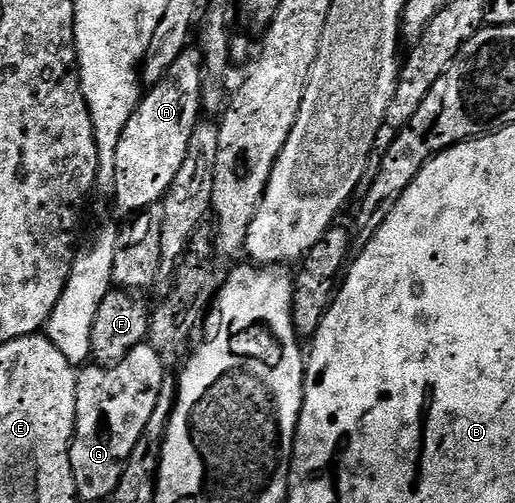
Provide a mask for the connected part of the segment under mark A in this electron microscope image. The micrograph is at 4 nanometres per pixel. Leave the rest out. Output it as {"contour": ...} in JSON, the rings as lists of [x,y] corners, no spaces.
{"contour":[[[186,49],[172,64],[172,68],[168,68],[166,75],[163,76],[159,82],[153,83],[153,85],[143,93],[142,103],[136,108],[136,112],[132,112],[128,124],[124,124],[124,132],[120,136],[120,144],[116,144],[116,156],[112,163],[112,169],[114,169],[114,202],[120,209],[127,210],[127,215],[133,216],[146,210],[149,206],[159,205],[162,199],[166,197],[172,180],[176,180],[176,172],[180,172],[180,164],[184,164],[184,156],[188,156],[188,140],[192,140],[192,132],[198,127],[200,121],[200,115],[198,115],[198,113],[203,113],[204,110],[204,81],[202,82],[202,74],[204,75],[204,59],[201,49]]]}

